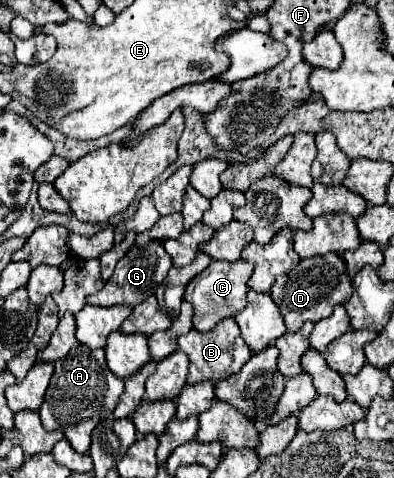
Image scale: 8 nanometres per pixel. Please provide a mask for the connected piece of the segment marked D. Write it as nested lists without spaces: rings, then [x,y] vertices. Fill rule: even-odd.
[[[330,252],[326,256],[302,258],[292,272],[276,278],[270,296],[278,304],[288,332],[298,332],[304,322],[318,322],[328,318],[336,304],[346,304],[350,292],[352,280],[346,272],[346,264],[338,254]]]

